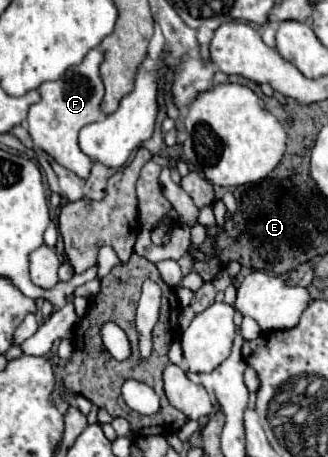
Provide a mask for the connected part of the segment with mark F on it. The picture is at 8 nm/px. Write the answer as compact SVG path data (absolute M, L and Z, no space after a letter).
M90 49L84 61L80 65L70 67L62 79L42 83L38 87L42 99L28 111L28 131L34 145L44 149L50 157L54 157L66 169L74 171L78 177L88 177L92 169L92 159L86 153L82 153L78 145L78 131L100 117L104 85L98 67L102 59L104 57L100 49Z

